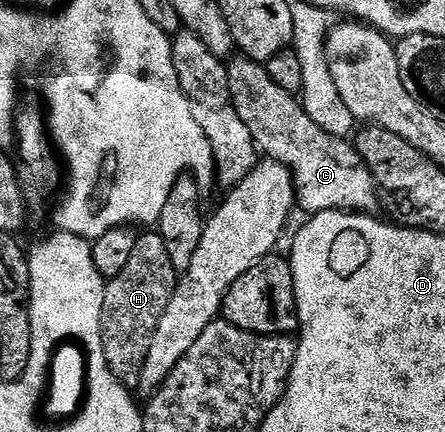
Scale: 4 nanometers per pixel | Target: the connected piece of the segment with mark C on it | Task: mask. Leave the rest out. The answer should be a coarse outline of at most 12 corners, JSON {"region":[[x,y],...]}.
{"region":[[233,58],[239,118],[305,214],[378,210],[371,170],[265,65]]}

